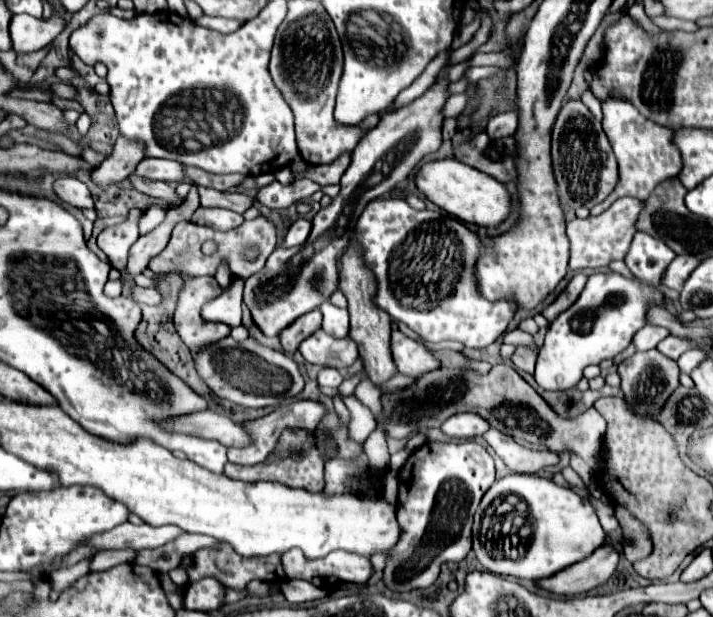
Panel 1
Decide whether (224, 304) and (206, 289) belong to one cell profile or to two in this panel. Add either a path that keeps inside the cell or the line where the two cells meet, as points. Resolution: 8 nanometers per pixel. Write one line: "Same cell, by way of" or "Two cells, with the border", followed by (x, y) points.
Two cells, with the border (224, 290), (222, 295), (219, 295), (215, 300), (207, 303), (202, 308), (202, 316), (207, 321), (226, 323), (232, 328)

